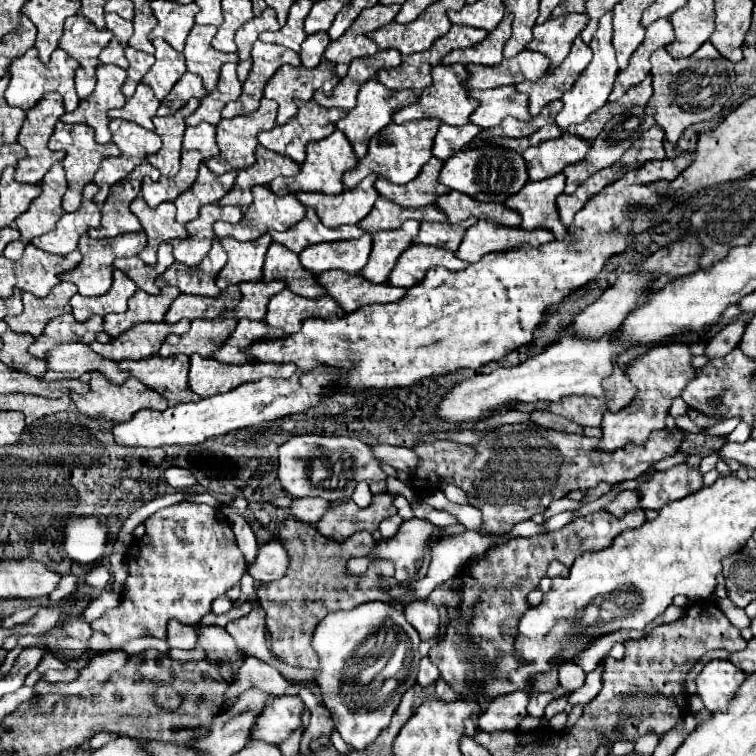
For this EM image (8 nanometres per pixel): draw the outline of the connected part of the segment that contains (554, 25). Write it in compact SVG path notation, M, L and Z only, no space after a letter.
M562 14L560 18L548 18L544 24L534 26L534 38L528 44L530 50L542 52L558 66L572 48L576 36L588 24L588 14Z

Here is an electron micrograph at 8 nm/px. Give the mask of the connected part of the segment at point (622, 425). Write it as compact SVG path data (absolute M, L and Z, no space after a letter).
M682 342L654 346L646 354L630 360L628 368L626 368L626 376L638 388L638 394L626 408L622 408L614 414L612 412L604 414L602 424L600 424L602 438L600 438L598 450L614 452L614 450L626 446L628 442L644 444L648 440L650 432L662 430L664 416L672 404L672 398L680 396L684 386L696 376L696 370L690 366L690 360L692 360L690 348L688 348L688 344L682 344Z

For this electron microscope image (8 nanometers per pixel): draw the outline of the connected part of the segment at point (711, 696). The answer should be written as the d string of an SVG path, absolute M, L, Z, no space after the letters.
M710 660L702 668L702 672L698 674L698 678L696 678L696 694L702 698L706 710L710 710L710 712L726 710L728 704L730 704L730 700L732 700L732 696L734 696L734 692L744 682L744 678L746 678L746 674L738 666L734 666L732 662L728 662L728 660Z

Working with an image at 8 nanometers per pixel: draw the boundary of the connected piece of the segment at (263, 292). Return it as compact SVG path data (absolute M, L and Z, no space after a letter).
M244 282L240 284L242 290L242 300L238 306L230 312L224 312L222 316L232 316L232 318L252 318L252 320L264 320L266 306L274 294L284 290L284 282Z

